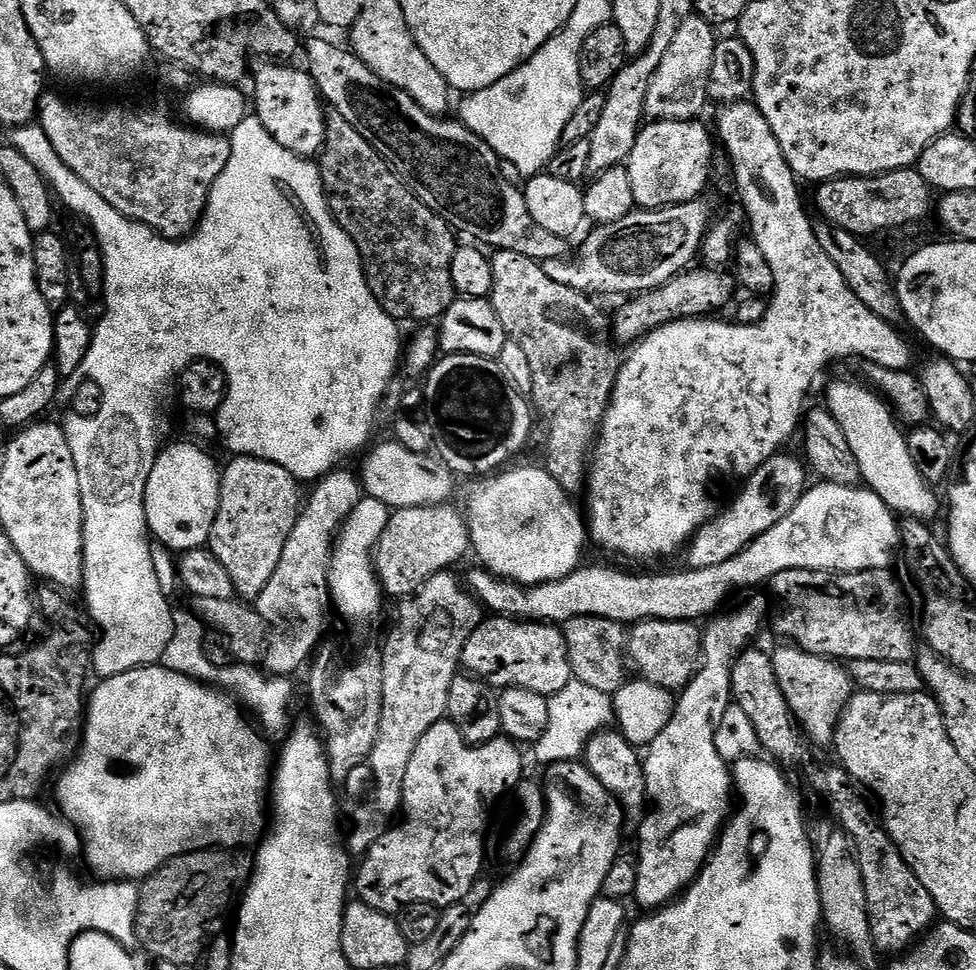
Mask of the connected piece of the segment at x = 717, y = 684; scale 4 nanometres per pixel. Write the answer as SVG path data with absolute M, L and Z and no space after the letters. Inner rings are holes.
M756 596L749 604L733 612L713 615L707 621L708 628L706 624L702 632L702 666L696 669L696 677L679 693L670 722L662 734L647 745L643 761L652 805L638 824L640 850L634 895L635 902L644 910L655 910L672 903L695 880L708 863L733 811L734 776L729 761L721 758L716 749L716 729L734 704L732 666L737 656L759 634L760 623L764 620L763 608L763 598Z

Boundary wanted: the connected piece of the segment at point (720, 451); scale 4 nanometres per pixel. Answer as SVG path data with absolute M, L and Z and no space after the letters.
M739 100L733 104L723 105L716 116L715 135L724 143L728 151L728 160L732 163L732 172L736 175L736 192L744 203L744 212L748 215L748 224L752 227L751 239L755 240L758 250L766 254L766 262L770 262L770 270L774 270L774 286L768 300L768 309L762 318L762 322L753 324L737 324L720 320L724 318L697 318L695 320L675 320L661 328L655 328L652 333L644 337L631 349L629 356L623 357L620 373L616 379L616 386L612 391L612 400L608 403L608 409L600 423L600 435L596 437L596 447L592 450L590 467L586 477L586 493L588 492L588 512L586 508L586 532L596 544L601 544L608 552L616 556L625 556L628 560L656 560L659 556L672 556L676 551L683 549L691 541L692 537L713 519L712 496L708 493L708 487L712 479L721 472L724 476L740 476L747 478L752 475L762 462L766 462L771 456L777 455L780 448L792 435L797 435L802 424L802 413L805 411L804 395L812 388L816 375L827 364L835 360L848 360L851 356L861 356L861 361L878 366L886 366L886 370L898 370L907 372L913 366L912 348L904 341L901 329L895 324L888 324L878 314L874 314L846 286L846 278L842 278L842 270L826 258L826 250L818 243L816 237L816 224L808 217L804 209L804 200L800 197L801 185L798 177L792 173L792 167L786 162L782 154L782 146L778 138L774 138L774 130L770 130L770 122L762 114L762 110L756 108L755 103L748 100Z

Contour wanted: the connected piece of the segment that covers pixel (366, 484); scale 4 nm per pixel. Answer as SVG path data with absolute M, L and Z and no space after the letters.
M395 442L374 448L363 457L364 465L358 468L363 491L371 499L382 502L390 510L447 504L453 499L457 477L435 455L406 450L406 446Z

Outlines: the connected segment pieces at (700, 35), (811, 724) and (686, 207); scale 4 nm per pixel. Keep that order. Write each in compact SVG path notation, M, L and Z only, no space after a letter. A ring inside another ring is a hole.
M698 15L686 18L686 23L678 29L677 36L662 57L662 66L654 70L654 78L650 78L650 88L646 90L644 111L652 120L696 120L703 110L704 103L709 103L708 83L710 82L710 66L714 66L714 50L718 39L717 29Z
M784 642L781 645L777 652L771 653L771 657L774 674L778 677L778 686L782 686L782 694L786 694L786 702L792 715L795 716L796 723L800 725L809 745L831 745L836 738L836 723L844 713L849 698L854 695L852 673L839 660L810 654L792 642Z
M697 198L695 200L691 200L689 203L669 205L667 208L640 208L633 210L633 212L622 218L619 222L597 225L591 229L592 232L587 236L584 244L581 246L578 260L570 262L571 260L567 259L546 259L541 261L543 269L554 282L561 283L562 286L570 286L572 289L576 289L579 292L583 292L591 296L599 296L598 294L622 294L621 296L632 296L642 292L647 292L650 289L656 289L658 286L664 285L670 280L670 278L676 276L678 273L685 271L695 261L693 260L695 256L697 259L697 256L703 247L704 236L708 232L714 218L714 215L712 216L712 206L707 200L708 199L706 198Z

